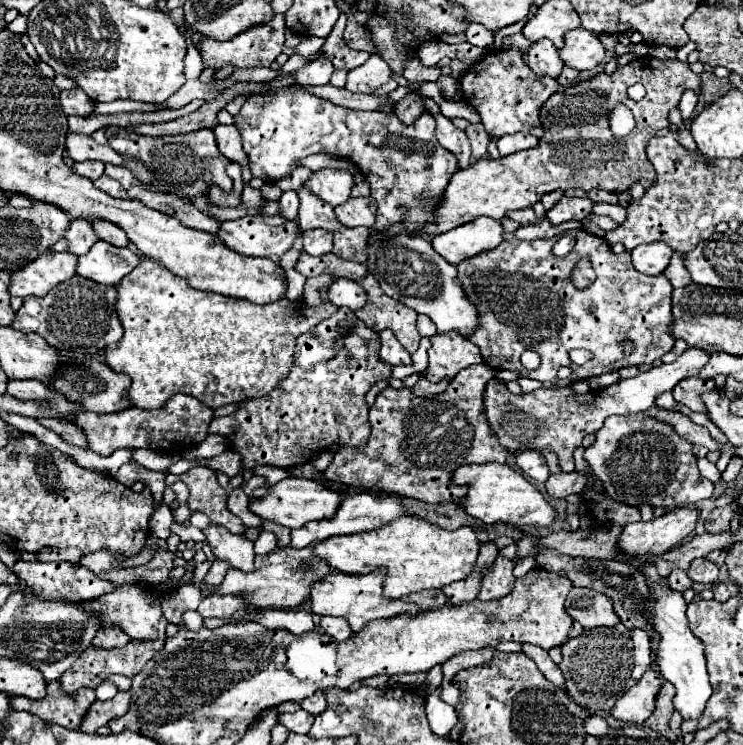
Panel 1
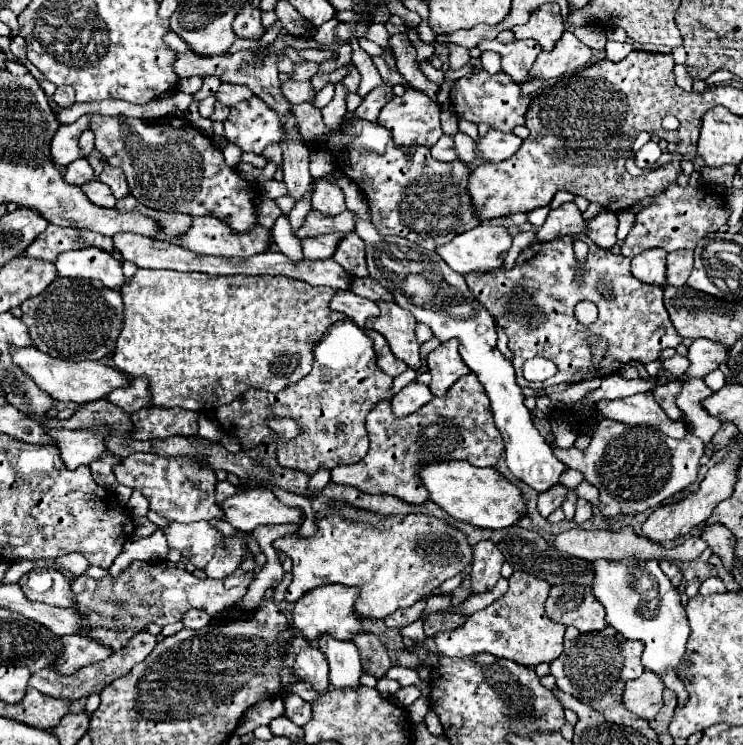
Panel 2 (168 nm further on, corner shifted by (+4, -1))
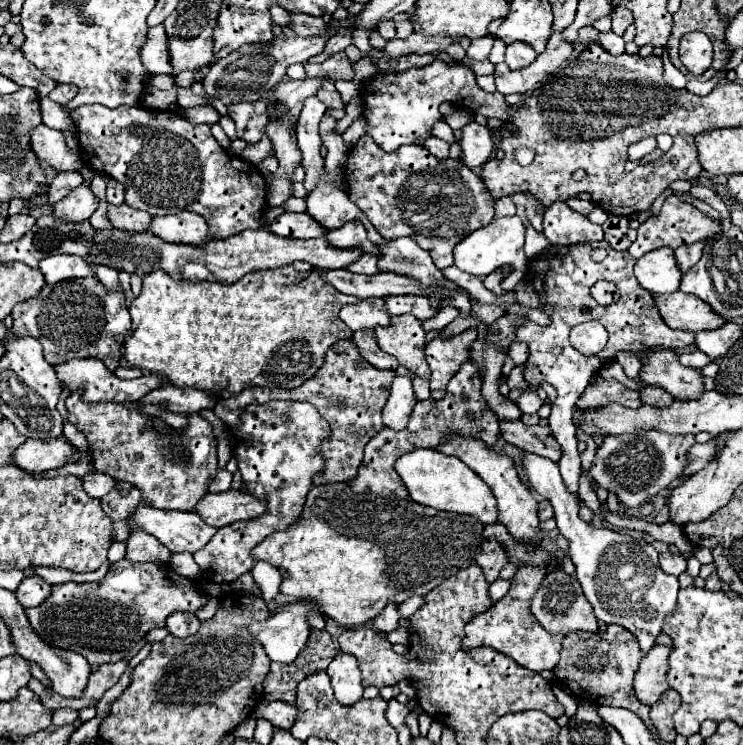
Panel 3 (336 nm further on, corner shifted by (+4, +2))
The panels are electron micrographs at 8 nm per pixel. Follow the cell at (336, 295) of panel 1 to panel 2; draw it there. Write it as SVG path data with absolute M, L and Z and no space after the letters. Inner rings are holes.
M351 290L349 292L335 292L335 296L329 302L329 308L343 312L361 328L367 318L379 316L379 308L377 308L377 304L373 304L373 300L365 300L357 294L353 294Z

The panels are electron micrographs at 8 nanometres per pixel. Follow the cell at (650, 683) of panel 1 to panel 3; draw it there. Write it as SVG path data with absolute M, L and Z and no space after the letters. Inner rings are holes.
M655 645L641 661L637 673L635 673L635 695L645 705L655 705L661 693L669 689L665 681L665 673L669 669L669 653L671 647L667 645Z

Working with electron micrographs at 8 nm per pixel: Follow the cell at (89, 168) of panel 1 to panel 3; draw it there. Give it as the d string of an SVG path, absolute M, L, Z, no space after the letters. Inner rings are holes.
M65 171L65 173L57 173L53 183L47 189L47 197L49 203L55 205L57 201L61 201L65 195L69 195L75 187L79 187L83 183L83 177L79 171Z

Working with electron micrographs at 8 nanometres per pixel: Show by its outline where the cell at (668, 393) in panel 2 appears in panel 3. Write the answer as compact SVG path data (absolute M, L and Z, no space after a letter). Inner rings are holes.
M645 385L645 387L641 389L641 401L647 403L647 405L665 407L665 405L671 405L671 403L673 403L673 397L671 397L671 393L667 393L667 391L661 389L661 387Z

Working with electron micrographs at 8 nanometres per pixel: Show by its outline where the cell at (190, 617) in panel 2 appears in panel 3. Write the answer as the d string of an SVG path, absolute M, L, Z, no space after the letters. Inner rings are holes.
M173 613L173 615L169 615L169 621L165 621L169 635L179 637L179 639L195 635L199 625L201 625L201 621L193 613Z

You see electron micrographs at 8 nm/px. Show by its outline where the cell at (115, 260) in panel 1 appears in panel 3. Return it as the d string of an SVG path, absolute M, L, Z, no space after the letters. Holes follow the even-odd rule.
M53 255L41 259L39 271L45 277L45 283L59 283L73 277L87 277L95 275L95 267L91 267L87 261L83 261L77 255Z

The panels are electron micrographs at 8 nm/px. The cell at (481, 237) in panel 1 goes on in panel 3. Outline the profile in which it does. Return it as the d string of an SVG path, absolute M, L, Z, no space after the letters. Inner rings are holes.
M503 217L503 219L495 219L493 223L473 231L469 237L465 237L461 243L457 243L455 247L455 267L459 267L465 273L471 273L475 277L485 277L489 273L493 273L493 269L499 269L503 265L513 265L517 271L527 269L527 257L523 251L523 243L525 243L525 225L521 223L521 219L515 217Z

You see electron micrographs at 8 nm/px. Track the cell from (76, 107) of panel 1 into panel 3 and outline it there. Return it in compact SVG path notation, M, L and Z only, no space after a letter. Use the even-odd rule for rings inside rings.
M59 83L51 93L49 93L49 99L59 103L59 105L65 105L69 103L73 97L77 95L77 87L73 83Z

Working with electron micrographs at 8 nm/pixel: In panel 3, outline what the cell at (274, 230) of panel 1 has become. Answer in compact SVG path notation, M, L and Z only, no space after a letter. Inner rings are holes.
M191 211L153 217L153 225L149 225L149 231L169 243L203 245L205 241L209 241L209 227L205 219Z

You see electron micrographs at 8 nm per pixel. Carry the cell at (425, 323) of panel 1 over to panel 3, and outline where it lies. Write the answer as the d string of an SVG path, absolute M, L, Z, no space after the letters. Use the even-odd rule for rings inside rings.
M453 305L443 307L431 321L425 321L425 323L423 323L423 329L425 329L425 331L431 331L431 329L443 329L443 327L447 327L457 315L459 315L459 309L457 309L457 307L453 307Z

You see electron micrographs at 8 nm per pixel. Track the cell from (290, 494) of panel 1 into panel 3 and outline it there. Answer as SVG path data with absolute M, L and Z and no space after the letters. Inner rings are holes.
M245 491L207 493L193 509L207 525L225 527L235 521L259 517L265 511L265 503L247 495Z

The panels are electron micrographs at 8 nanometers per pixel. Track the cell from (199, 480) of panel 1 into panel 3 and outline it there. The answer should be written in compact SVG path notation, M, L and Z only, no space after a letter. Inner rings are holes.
M71 393L67 397L67 419L73 423L89 443L89 451L93 457L93 465L99 473L107 473L117 481L129 481L133 483L145 501L151 505L157 505L159 509L177 509L177 511L193 511L197 501L207 493L209 479L217 473L217 441L211 431L211 423L201 419L201 415L193 415L189 419L189 425L185 429L171 429L169 433L159 433L151 425L151 417L129 409L123 403L97 403L89 405L81 401L81 393Z

